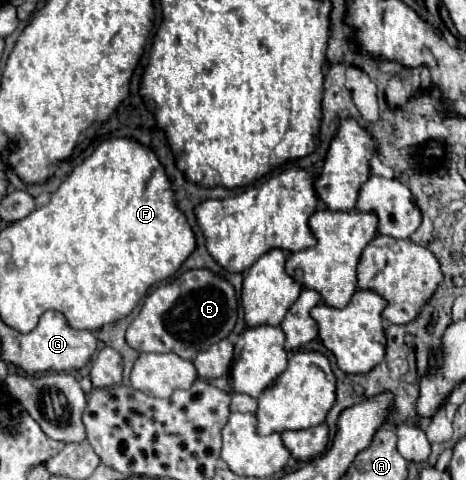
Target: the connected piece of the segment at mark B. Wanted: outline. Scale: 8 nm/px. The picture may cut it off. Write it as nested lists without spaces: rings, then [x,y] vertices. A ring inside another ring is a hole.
[[[192,269],[156,287],[126,331],[126,343],[138,353],[176,353],[192,361],[200,351],[228,337],[238,319],[234,287],[208,269]]]

